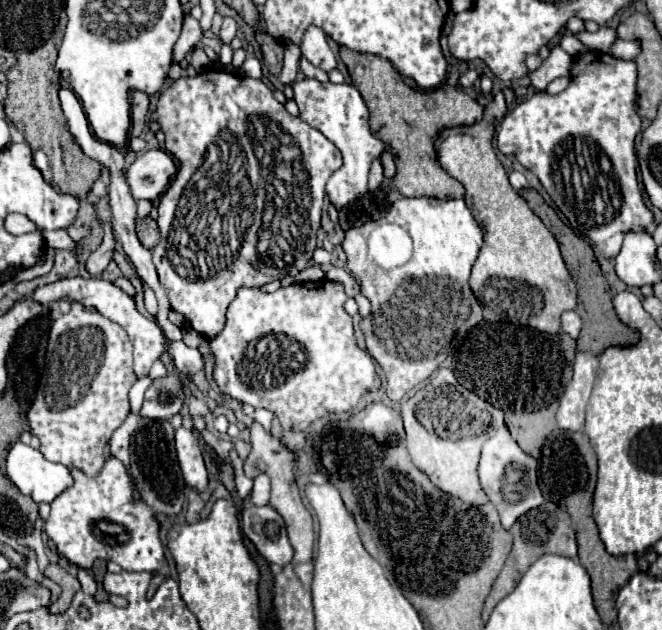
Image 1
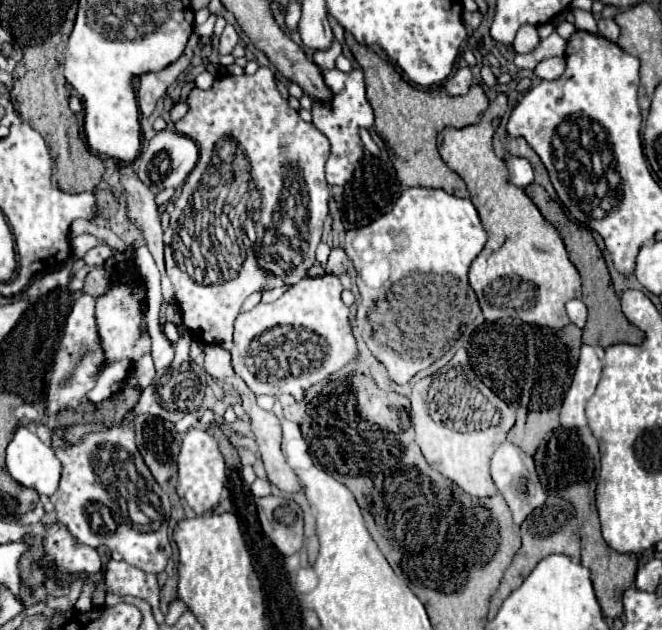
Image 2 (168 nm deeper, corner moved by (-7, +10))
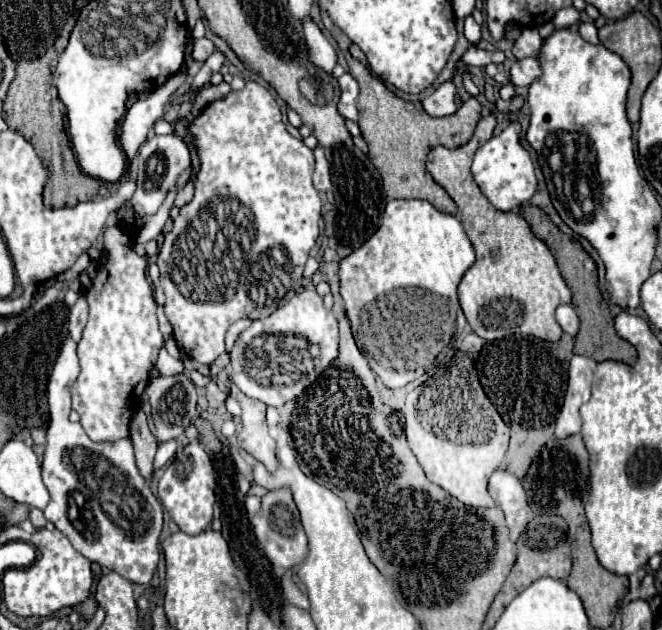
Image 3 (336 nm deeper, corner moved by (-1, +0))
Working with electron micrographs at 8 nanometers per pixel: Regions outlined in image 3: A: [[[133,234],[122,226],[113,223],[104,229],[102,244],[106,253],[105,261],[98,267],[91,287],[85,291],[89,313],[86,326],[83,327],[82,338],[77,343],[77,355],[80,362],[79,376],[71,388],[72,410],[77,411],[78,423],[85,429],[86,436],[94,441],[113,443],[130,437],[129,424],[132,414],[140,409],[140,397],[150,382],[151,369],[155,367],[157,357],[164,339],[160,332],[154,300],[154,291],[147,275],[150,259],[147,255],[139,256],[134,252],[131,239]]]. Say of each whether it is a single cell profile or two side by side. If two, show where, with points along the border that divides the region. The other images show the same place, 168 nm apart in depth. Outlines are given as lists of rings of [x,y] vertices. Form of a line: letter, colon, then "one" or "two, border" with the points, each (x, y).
A: one

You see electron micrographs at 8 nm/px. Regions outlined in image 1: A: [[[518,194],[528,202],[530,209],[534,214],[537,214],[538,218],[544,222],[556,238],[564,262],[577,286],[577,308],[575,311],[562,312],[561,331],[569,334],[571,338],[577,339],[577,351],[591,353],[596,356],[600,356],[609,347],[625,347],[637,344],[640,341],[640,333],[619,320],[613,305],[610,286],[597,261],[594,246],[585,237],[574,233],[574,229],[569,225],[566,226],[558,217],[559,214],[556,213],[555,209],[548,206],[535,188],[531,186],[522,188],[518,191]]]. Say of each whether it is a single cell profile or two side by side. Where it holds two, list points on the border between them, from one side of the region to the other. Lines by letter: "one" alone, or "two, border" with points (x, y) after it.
A: two, border (575, 310), (582, 321), (577, 339)

